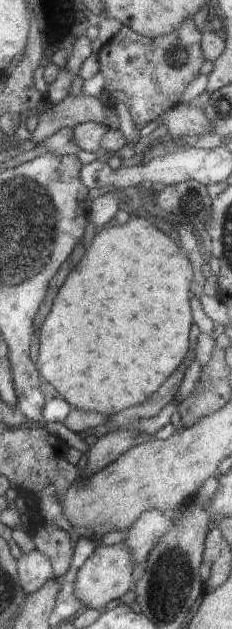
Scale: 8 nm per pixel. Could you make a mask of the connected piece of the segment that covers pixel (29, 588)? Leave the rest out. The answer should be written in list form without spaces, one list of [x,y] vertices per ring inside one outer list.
[[[38,550],[30,553],[21,552],[18,558],[18,571],[28,595],[38,591],[46,581],[54,577],[50,560]]]

